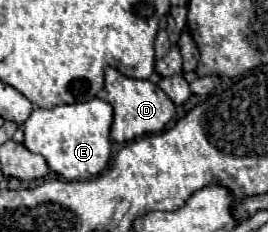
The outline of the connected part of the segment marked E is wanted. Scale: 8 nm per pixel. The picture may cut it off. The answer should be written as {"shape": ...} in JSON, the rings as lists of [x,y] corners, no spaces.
{"shape":[[[93,98],[89,102],[65,104],[53,110],[35,108],[23,124],[25,146],[31,152],[45,156],[49,168],[67,180],[87,180],[101,174],[111,158],[111,124],[113,108],[109,102]]]}

